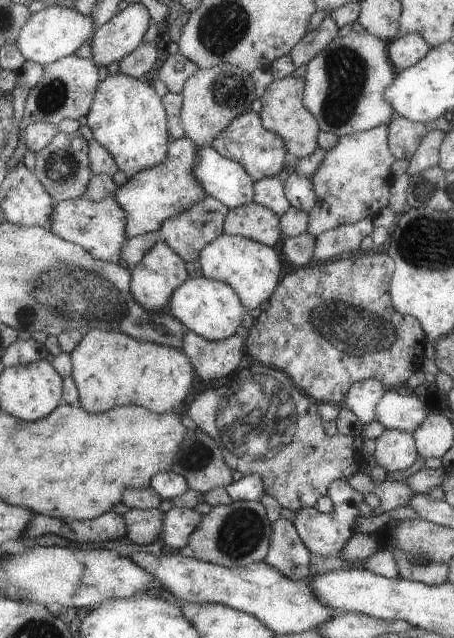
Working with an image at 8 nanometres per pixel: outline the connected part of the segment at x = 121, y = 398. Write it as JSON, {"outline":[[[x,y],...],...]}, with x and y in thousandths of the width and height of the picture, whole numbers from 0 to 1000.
{"outline":[[[247,517],[183,519],[178,533],[152,553],[152,560],[159,574],[154,589],[163,596],[176,635],[198,647],[225,647],[260,635],[313,635],[317,641],[330,641],[339,647],[361,647],[414,619],[414,613],[421,613],[419,603],[427,597],[425,572],[419,572],[416,560],[399,549],[339,536],[315,536]]]}

